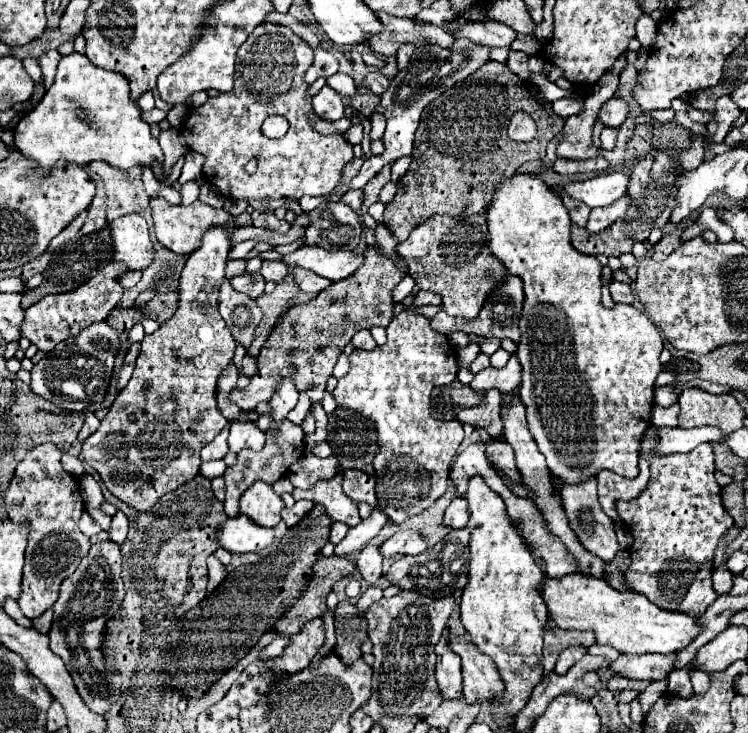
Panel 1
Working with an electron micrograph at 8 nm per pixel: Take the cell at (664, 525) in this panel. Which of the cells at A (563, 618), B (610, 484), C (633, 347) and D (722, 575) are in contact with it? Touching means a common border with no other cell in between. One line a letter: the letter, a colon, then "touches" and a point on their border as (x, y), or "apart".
A: touches (658, 605)
B: touches (639, 493)
C: touches (640, 440)
D: touches (711, 583)

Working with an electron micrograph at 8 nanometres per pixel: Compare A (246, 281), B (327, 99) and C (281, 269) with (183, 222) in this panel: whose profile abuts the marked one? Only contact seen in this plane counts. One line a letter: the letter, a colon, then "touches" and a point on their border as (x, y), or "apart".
A: apart
B: apart
C: apart

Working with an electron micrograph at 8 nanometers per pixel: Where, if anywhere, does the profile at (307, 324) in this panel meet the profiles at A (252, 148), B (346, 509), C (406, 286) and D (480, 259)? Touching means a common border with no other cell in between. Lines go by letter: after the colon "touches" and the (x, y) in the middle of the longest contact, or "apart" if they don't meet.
A: apart
B: apart
C: touches (392, 290)
D: touches (396, 251)

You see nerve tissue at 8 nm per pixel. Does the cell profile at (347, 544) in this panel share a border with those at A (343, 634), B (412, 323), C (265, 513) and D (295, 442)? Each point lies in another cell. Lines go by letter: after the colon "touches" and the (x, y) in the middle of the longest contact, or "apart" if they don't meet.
A: apart
B: touches (382, 512)
C: apart
D: apart

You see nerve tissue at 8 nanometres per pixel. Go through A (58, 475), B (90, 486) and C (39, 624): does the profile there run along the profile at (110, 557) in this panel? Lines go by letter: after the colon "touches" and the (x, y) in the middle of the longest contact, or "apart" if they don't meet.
A: touches (70, 574)
B: apart
C: touches (51, 621)

